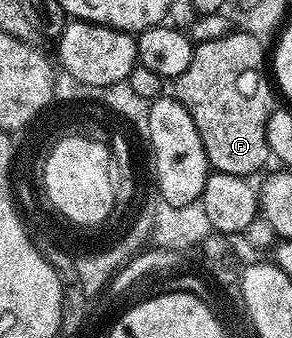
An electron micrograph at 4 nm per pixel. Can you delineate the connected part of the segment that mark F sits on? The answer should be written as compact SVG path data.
M236 29L217 40L197 42L186 73L174 81L174 98L190 113L213 172L252 177L270 160L266 129L274 110L274 87L269 72L264 72L264 51L265 44Z

